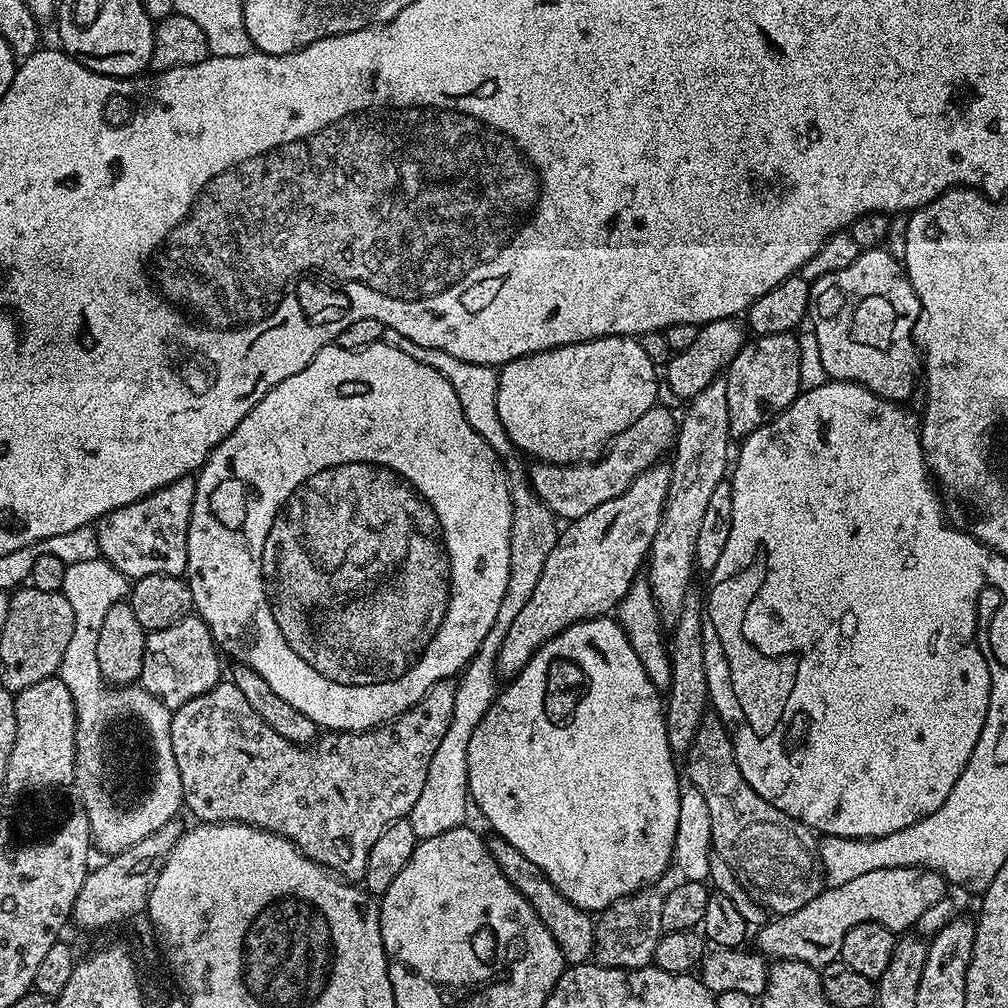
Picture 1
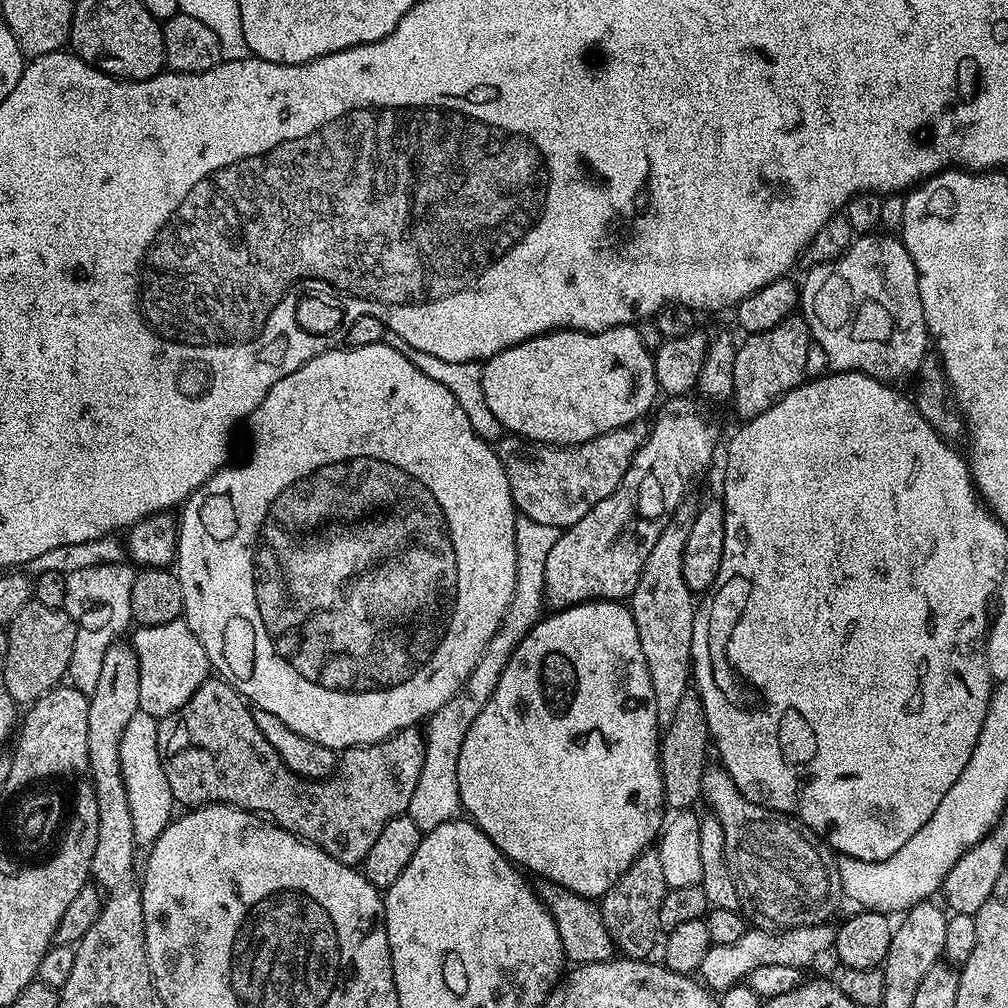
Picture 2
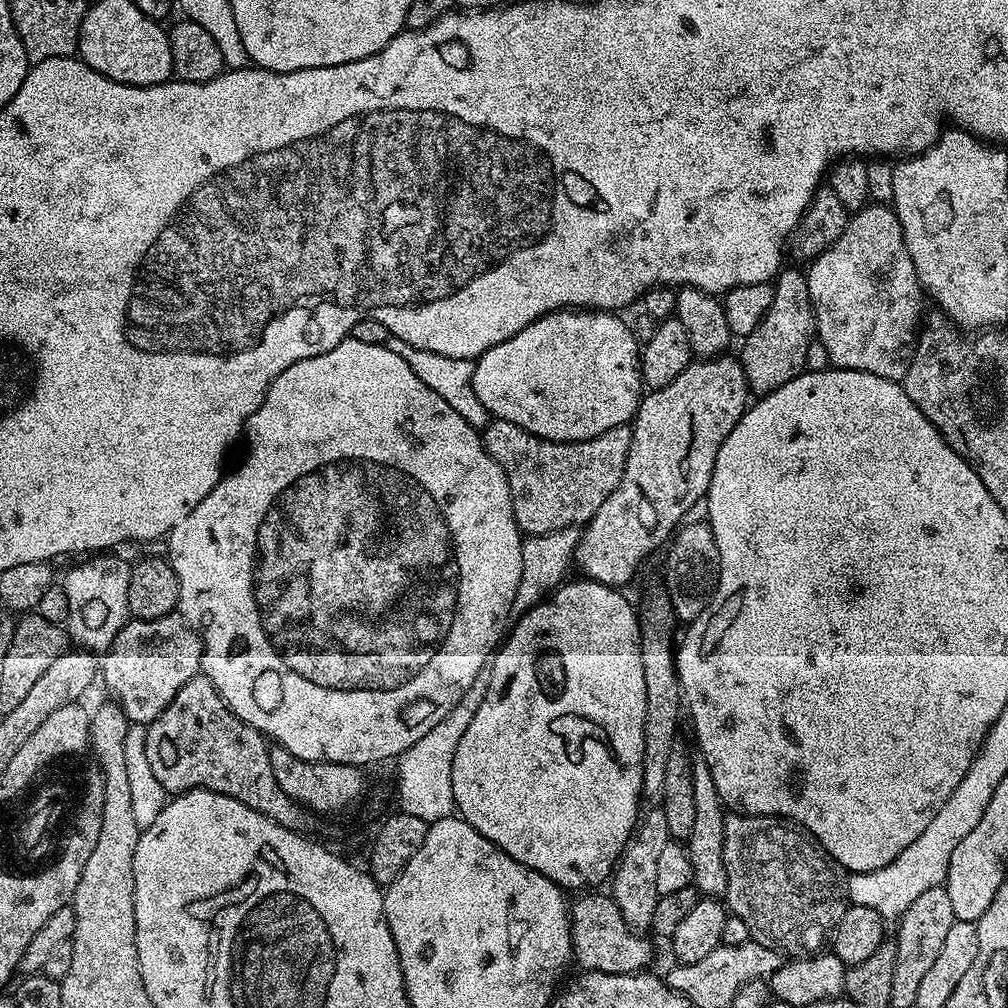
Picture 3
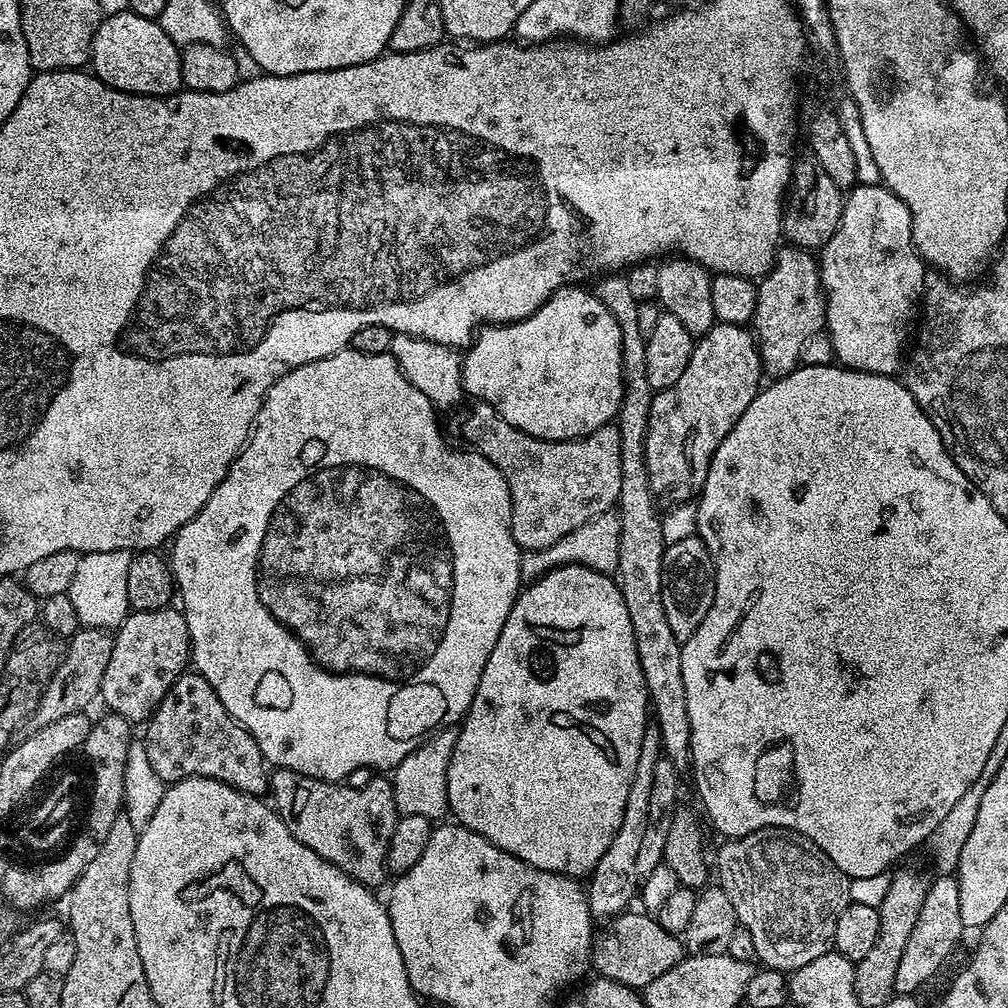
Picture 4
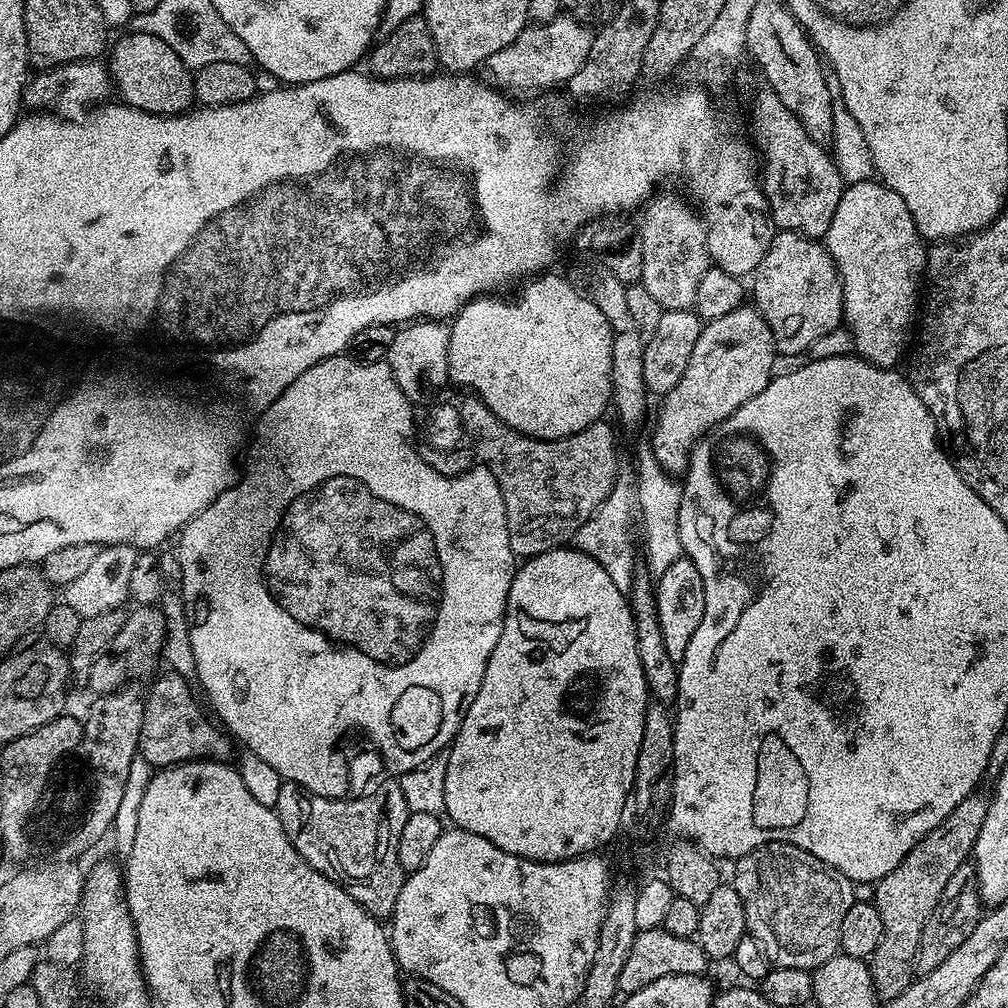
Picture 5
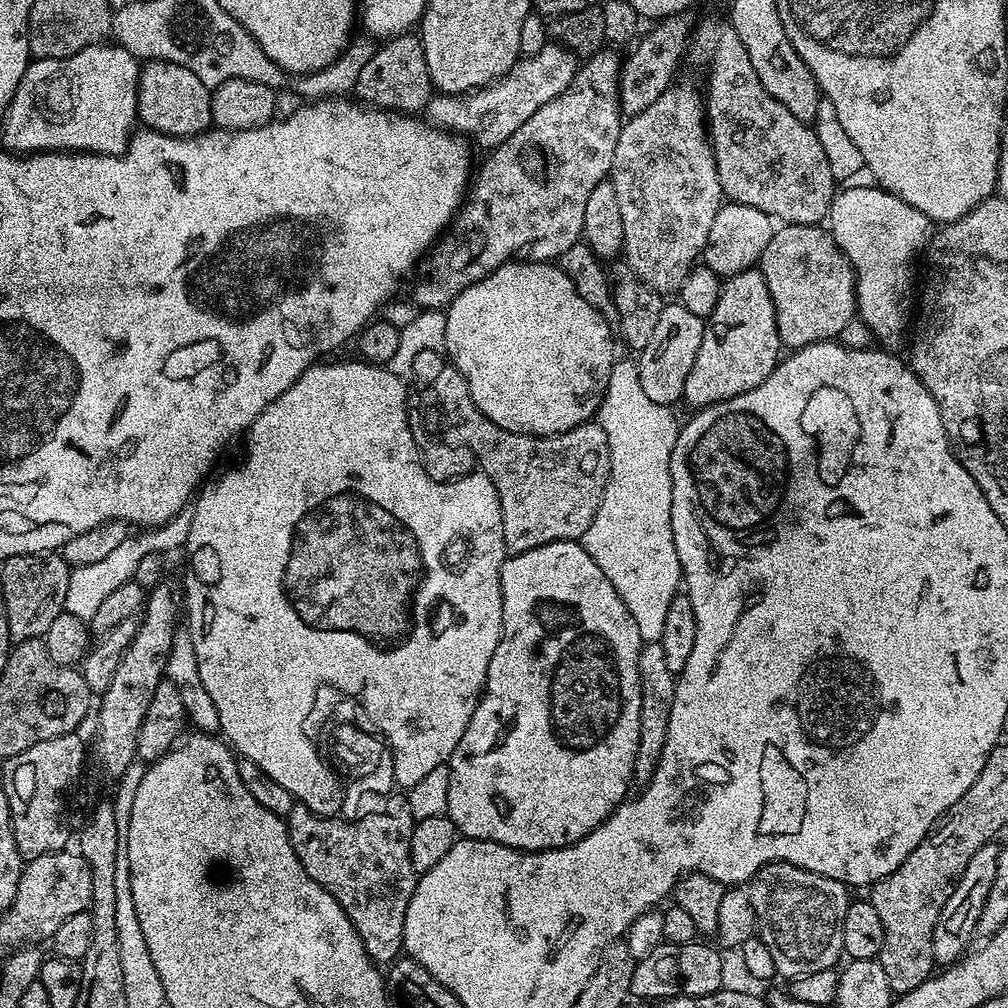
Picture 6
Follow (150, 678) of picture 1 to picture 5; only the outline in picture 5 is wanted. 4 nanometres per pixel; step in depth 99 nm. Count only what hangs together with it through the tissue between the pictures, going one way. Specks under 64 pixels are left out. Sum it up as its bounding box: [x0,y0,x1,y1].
[87,606,168,696]

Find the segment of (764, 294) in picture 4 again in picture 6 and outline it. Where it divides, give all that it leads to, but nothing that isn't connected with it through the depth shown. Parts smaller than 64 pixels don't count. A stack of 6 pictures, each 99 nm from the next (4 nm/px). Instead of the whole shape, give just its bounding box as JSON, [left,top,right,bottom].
[758,224,857,350]

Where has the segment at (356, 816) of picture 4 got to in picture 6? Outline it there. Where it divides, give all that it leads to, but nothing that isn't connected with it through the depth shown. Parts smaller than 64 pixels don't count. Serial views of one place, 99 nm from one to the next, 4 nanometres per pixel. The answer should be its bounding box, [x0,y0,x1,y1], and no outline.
[286,795,418,966]

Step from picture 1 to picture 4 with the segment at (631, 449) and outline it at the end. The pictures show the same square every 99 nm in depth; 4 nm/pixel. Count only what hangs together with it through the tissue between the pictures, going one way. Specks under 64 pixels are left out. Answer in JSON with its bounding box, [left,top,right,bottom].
[464,402,622,552]

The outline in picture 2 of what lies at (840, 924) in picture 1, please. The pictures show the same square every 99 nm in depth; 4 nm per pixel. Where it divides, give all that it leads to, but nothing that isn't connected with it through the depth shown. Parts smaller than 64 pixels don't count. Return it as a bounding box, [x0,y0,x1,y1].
[698,922,836,994]

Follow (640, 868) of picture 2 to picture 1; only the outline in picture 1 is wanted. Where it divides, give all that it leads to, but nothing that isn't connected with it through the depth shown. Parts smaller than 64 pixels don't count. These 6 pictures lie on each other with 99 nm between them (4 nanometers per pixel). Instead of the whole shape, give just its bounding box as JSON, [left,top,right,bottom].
[594,890,663,968]

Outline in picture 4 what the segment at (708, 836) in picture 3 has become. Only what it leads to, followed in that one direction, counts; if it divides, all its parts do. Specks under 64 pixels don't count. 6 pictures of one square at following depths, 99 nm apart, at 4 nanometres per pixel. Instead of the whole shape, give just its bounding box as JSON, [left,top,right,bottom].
[594,274,692,774]

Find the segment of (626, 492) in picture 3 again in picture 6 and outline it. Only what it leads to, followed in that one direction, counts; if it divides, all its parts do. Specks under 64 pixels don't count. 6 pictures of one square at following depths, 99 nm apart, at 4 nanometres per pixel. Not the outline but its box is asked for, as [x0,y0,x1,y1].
[683,270,781,410]

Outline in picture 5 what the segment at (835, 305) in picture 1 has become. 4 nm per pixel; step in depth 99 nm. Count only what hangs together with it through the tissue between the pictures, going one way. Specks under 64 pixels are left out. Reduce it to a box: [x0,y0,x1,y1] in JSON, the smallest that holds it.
[822,179,926,369]

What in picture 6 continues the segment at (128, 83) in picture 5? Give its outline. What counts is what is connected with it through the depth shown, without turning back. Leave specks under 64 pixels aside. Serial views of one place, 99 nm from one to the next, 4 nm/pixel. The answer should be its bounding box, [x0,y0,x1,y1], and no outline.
[136,60,213,136]

